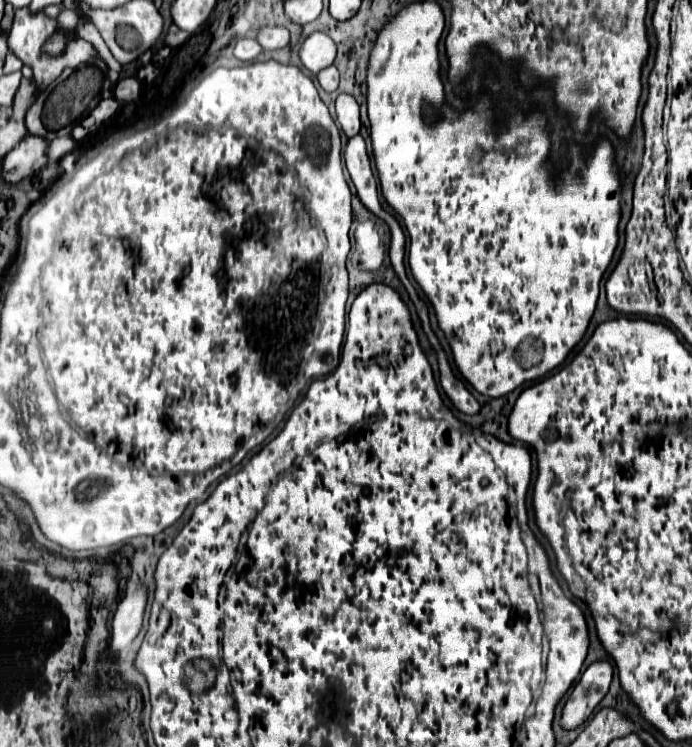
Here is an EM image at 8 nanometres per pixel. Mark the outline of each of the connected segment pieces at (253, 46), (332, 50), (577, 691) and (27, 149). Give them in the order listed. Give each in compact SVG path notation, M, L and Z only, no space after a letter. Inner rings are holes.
M241 39L241 41L237 41L235 57L249 63L249 61L255 61L261 51L263 51L263 47L255 39Z
M311 33L303 41L301 51L299 51L299 57L301 57L303 65L311 73L319 73L321 69L333 65L335 57L337 57L337 45L325 33Z
M595 661L585 669L585 673L579 677L579 683L573 685L567 705L563 707L561 723L565 729L575 729L589 719L593 709L609 691L611 677L613 667L609 661Z
M27 135L13 151L5 155L3 177L11 183L17 183L23 177L33 175L35 171L47 165L47 153L49 143L43 137Z

